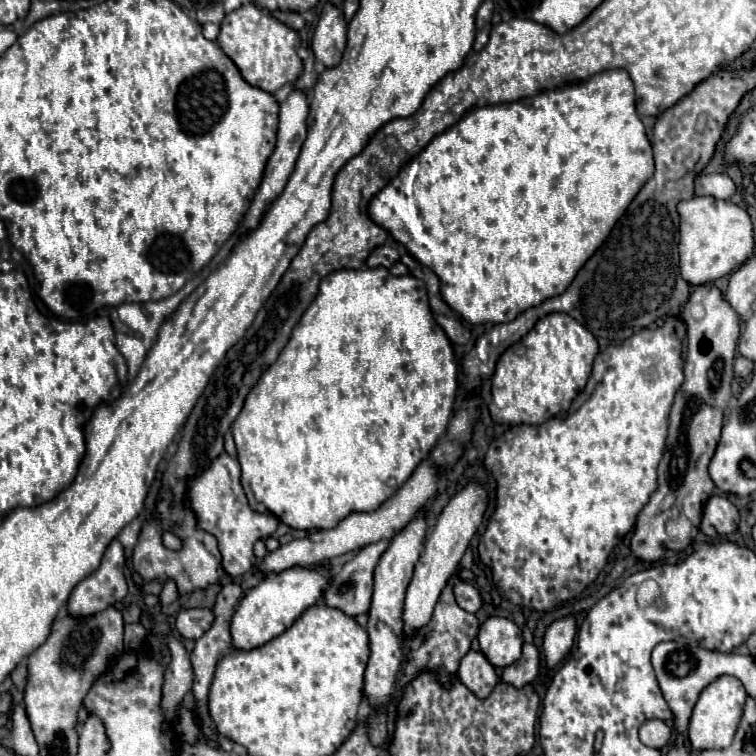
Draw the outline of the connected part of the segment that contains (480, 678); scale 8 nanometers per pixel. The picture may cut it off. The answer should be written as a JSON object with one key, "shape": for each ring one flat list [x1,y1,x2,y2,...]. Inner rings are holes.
{"shape":[[469,651,461,659,457,675,467,685,467,689,471,689,479,699,487,697,493,691,493,687,499,683,493,665,485,659,481,651]]}

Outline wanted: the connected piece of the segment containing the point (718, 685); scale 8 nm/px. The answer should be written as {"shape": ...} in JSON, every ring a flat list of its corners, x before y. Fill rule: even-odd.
{"shape":[[721,675,717,677,705,691,699,695,699,701,693,709,691,721,689,721,689,741,695,749,723,749,729,747,733,741,733,735,737,731,743,705,747,699,747,691,741,685,739,679,733,679,731,675]]}

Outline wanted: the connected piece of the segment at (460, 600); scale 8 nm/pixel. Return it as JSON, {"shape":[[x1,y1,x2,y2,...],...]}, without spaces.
{"shape":[[459,581,453,585,453,595,457,599,457,605,469,613,475,613,479,607,481,607,481,597,479,597,479,591,465,583,465,581]]}

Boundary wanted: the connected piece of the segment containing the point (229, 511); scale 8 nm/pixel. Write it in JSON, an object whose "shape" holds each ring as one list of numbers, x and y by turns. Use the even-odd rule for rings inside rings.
{"shape":[[221,453,203,475,191,479,189,507,197,513,199,527,217,537,225,571,231,577,241,577,251,571,251,567,257,563,257,557,253,555,253,543,257,539,271,537,279,523,275,515,257,513,247,505,247,497,241,487,241,467,237,459,229,457,227,453]]}

